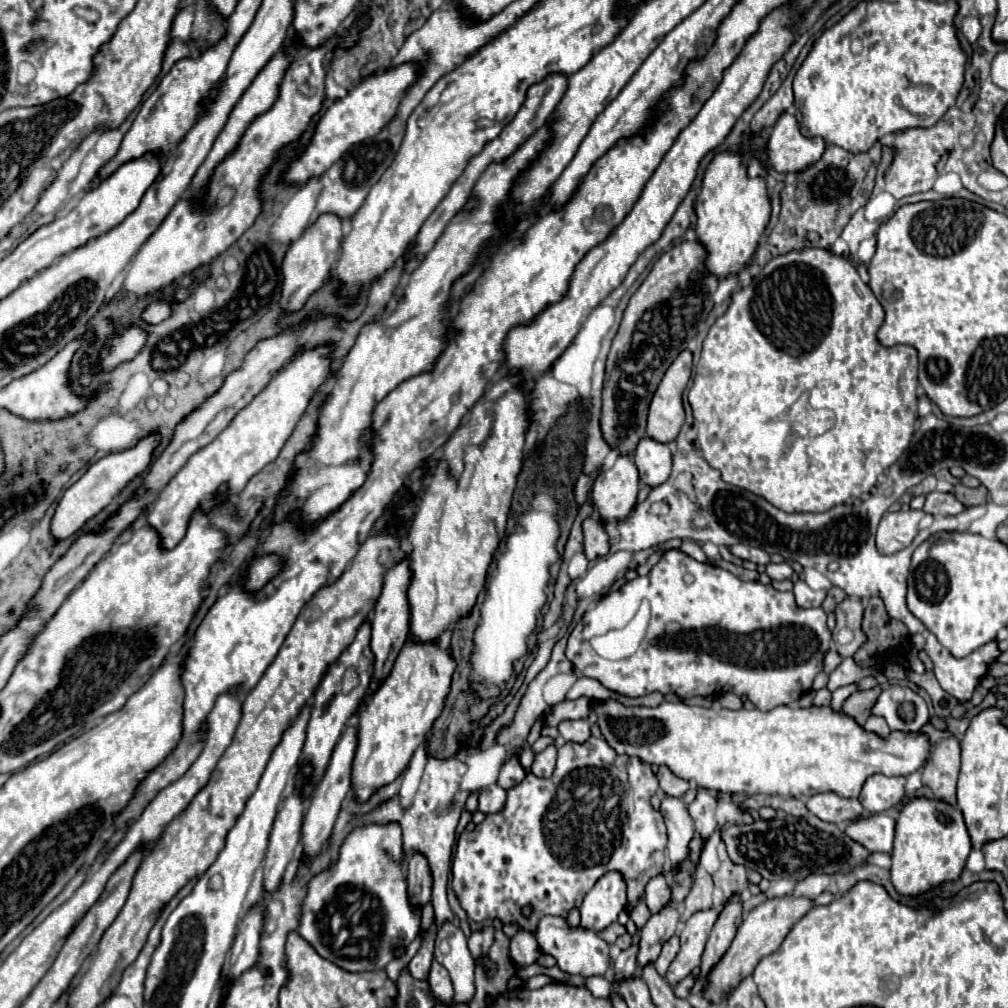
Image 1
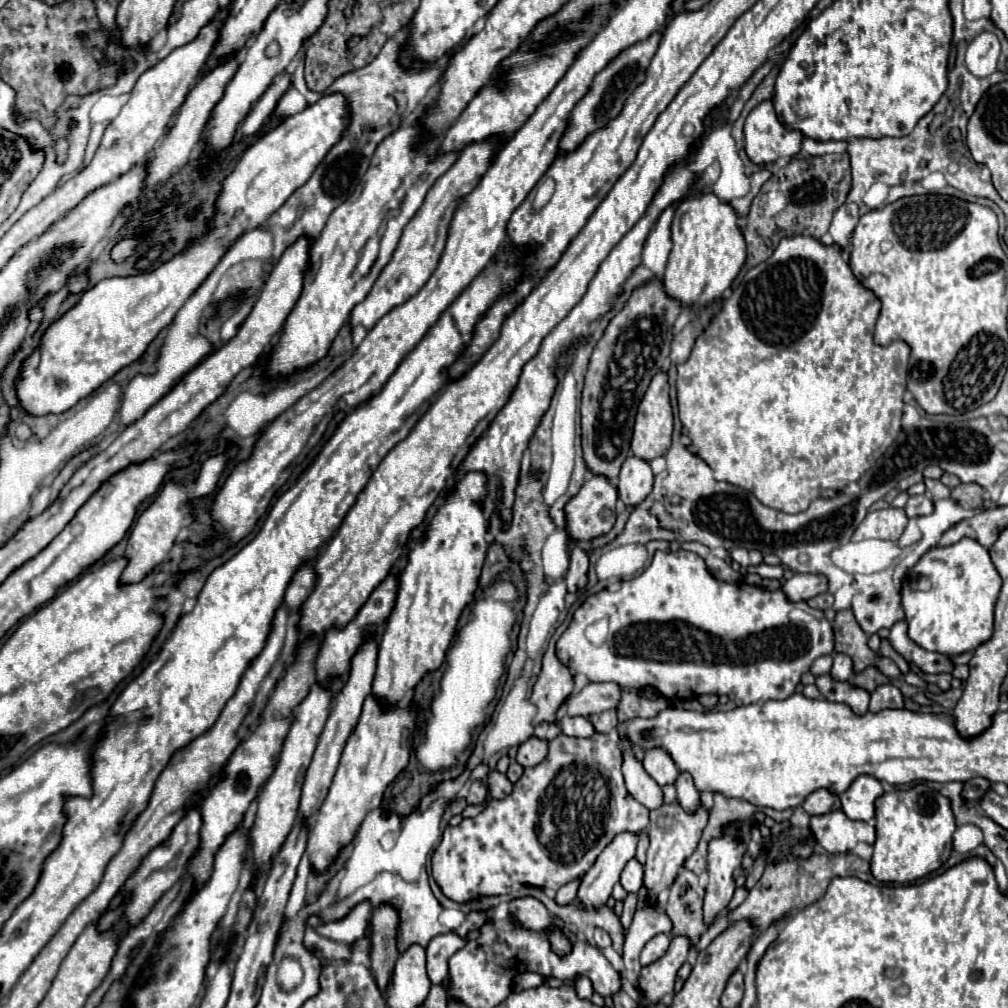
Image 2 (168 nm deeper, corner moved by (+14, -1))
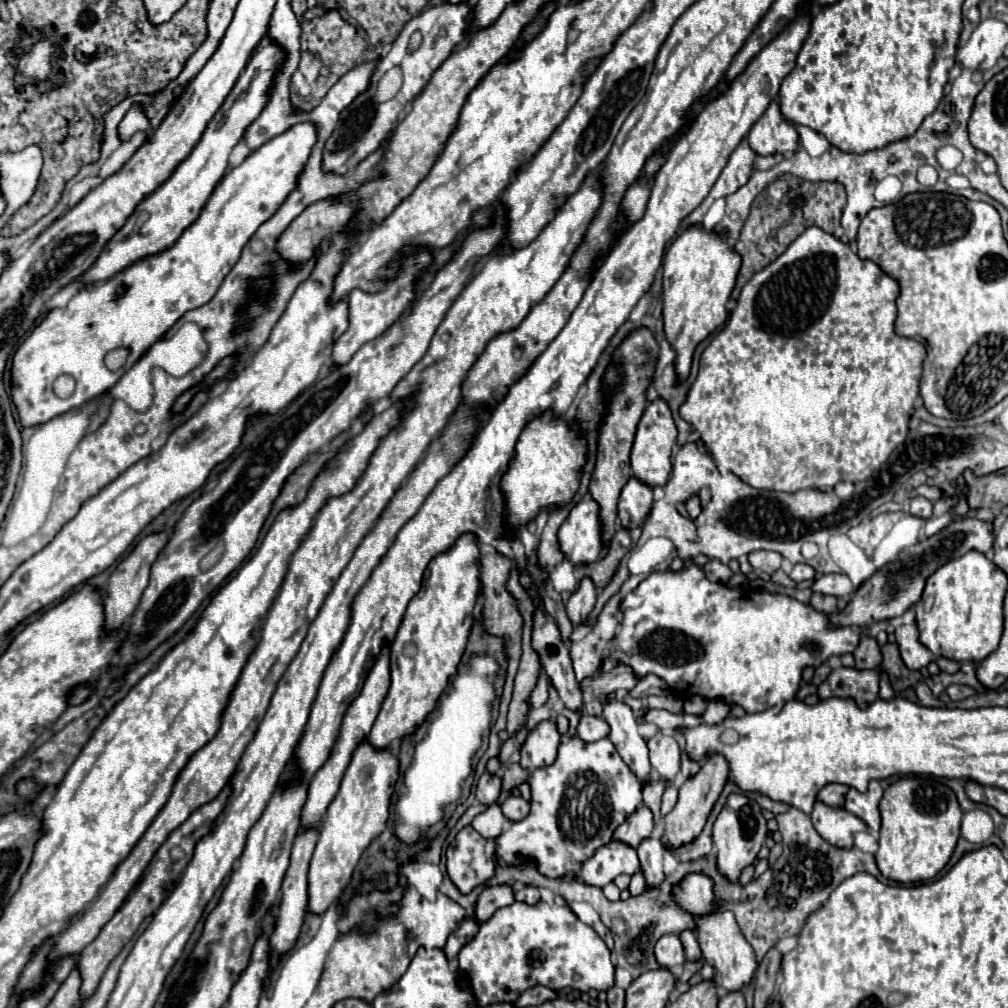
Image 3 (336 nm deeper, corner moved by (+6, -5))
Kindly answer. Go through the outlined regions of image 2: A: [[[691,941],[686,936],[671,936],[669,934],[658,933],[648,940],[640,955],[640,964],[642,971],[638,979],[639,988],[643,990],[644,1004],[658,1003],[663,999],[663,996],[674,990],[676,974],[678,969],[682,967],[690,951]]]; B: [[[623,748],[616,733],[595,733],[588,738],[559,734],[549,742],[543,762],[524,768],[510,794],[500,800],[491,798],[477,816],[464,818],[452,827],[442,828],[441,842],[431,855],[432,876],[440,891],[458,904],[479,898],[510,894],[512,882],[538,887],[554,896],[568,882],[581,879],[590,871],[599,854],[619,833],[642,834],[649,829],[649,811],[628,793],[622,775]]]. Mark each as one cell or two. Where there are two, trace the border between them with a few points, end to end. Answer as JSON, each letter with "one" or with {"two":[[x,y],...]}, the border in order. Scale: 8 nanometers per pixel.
{"A":{"two":[[671,936],[670,943],[665,951],[652,963],[642,967]]},"B":"one"}

